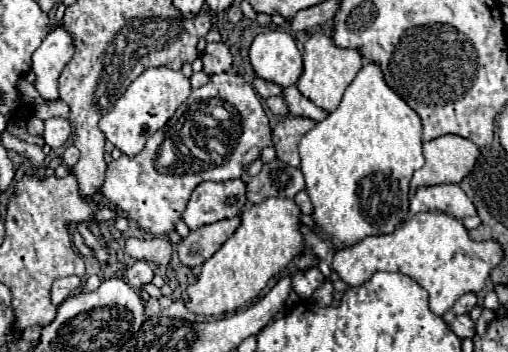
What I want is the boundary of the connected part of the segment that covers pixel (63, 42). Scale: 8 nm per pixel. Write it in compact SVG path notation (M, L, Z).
M59 27L51 29L49 35L43 39L39 49L33 53L33 73L35 73L35 89L43 99L59 99L57 93L57 79L63 71L63 67L69 63L69 59L75 53L75 45L71 35Z

